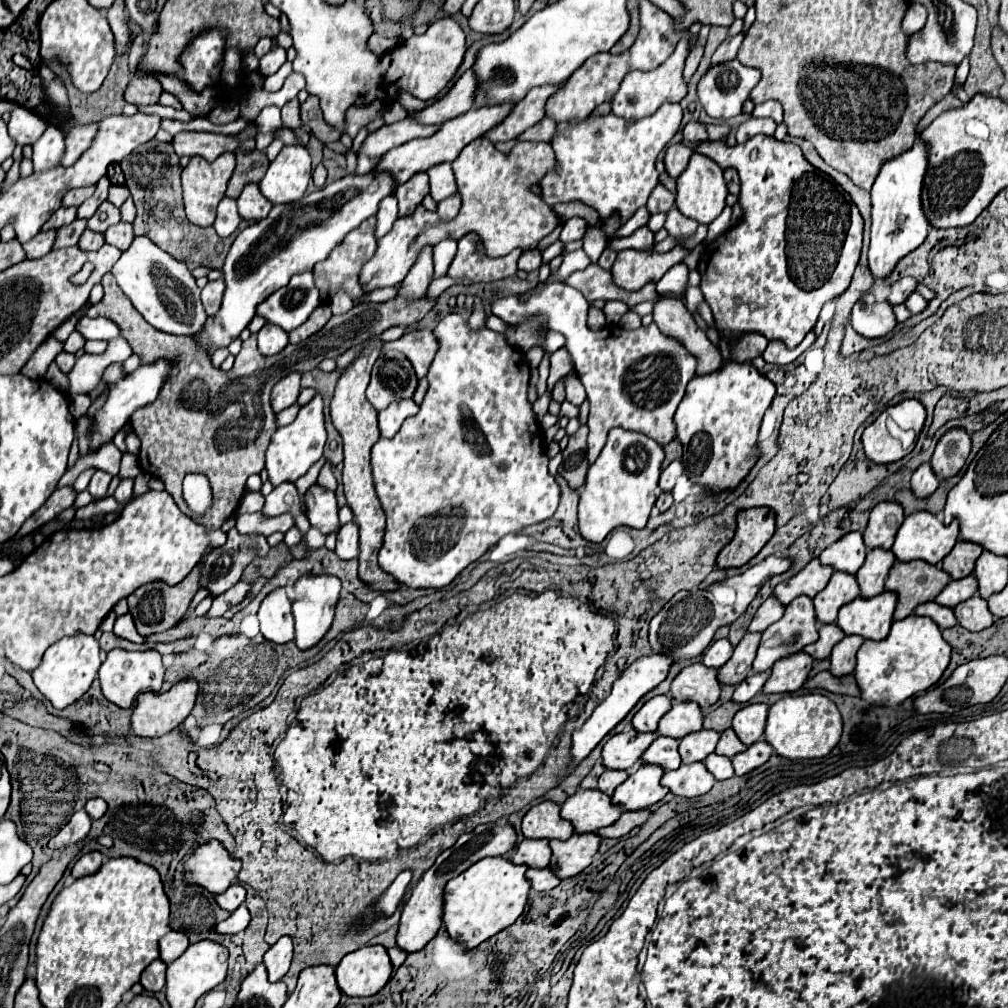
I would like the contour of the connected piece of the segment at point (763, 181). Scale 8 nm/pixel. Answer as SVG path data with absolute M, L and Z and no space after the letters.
M756 135L742 145L728 147L722 141L710 141L700 145L696 151L706 151L714 161L720 161L720 167L724 169L738 169L742 181L738 195L738 203L742 207L740 221L724 235L708 243L698 261L698 271L702 273L700 289L714 313L716 325L724 337L758 331L766 339L784 341L788 349L794 349L816 325L822 305L828 299L842 295L850 285L852 273L860 259L864 219L850 195L842 193L830 175L810 165L796 143Z

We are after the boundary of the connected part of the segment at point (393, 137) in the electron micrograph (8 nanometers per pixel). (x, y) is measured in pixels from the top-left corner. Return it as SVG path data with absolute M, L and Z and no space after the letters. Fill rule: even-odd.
M402 119L402 121L398 121L398 123L392 123L392 125L382 125L380 129L376 129L376 131L372 131L368 137L366 137L366 141L362 143L362 147L360 147L360 151L358 151L358 165L356 165L356 175L366 175L376 163L378 163L378 159L386 153L386 151L390 151L390 149L394 149L394 147L398 147L398 145L402 145L402 143L406 143L406 141L410 141L410 139L418 139L418 137L430 137L430 135L434 135L438 131L438 127L432 127L432 125L420 125L420 123L414 123L412 119Z

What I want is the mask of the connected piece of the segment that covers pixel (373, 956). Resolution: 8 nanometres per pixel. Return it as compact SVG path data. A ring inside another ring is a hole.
M366 945L348 953L336 967L342 993L350 997L376 995L392 975L392 961L386 947Z

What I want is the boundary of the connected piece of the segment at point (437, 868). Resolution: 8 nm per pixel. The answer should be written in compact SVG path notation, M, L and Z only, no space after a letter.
M500 821L494 823L486 823L486 825L478 825L474 831L464 833L458 837L458 841L442 851L436 859L436 863L422 875L422 879L418 881L418 885L412 889L410 899L406 901L404 909L402 909L402 919L400 919L400 929L396 935L396 943L400 949L414 953L418 949L422 949L440 929L442 925L442 905L444 905L444 885L452 879L458 877L462 871L466 871L474 861L482 859L482 857L494 857L494 855L504 855L506 851L516 847L516 829L506 823L502 825Z

